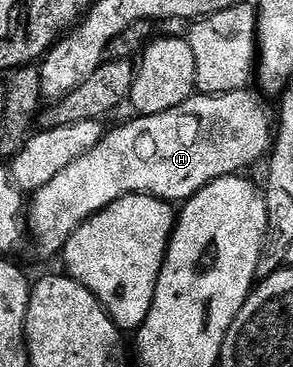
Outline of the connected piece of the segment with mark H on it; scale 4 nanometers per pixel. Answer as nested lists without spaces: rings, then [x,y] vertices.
[[[242,90],[239,92],[224,92],[218,96],[207,96],[204,94],[194,94],[186,98],[179,106],[175,106],[171,110],[163,110],[159,114],[151,114],[143,116],[134,115],[134,120],[129,120],[126,124],[121,124],[118,128],[110,127],[102,136],[94,148],[87,150],[87,154],[83,154],[83,158],[75,158],[75,162],[71,162],[71,166],[67,166],[67,170],[63,170],[60,174],[55,174],[55,178],[51,178],[51,182],[47,182],[47,186],[40,188],[38,192],[32,193],[33,213],[28,213],[27,224],[33,228],[33,240],[37,243],[37,248],[45,256],[53,256],[64,249],[65,243],[73,237],[75,230],[83,222],[87,222],[96,212],[102,212],[107,206],[111,206],[119,198],[130,196],[131,194],[143,194],[144,196],[154,196],[160,200],[168,200],[170,202],[184,202],[190,200],[199,190],[206,188],[211,182],[223,180],[227,176],[236,176],[244,173],[244,168],[249,168],[252,164],[257,164],[268,157],[275,143],[275,116],[269,113],[269,108],[260,100],[260,95],[252,96],[252,91]]]

